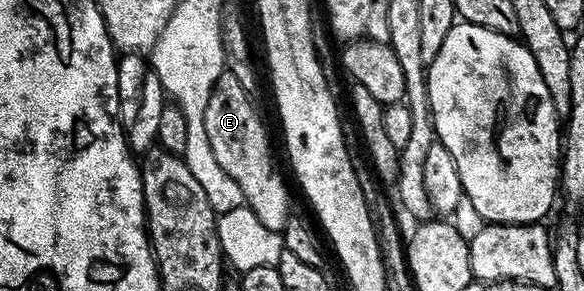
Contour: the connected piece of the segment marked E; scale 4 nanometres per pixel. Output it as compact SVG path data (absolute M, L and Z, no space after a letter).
M224 72L207 99L207 111L203 115L204 138L211 145L215 159L223 170L242 188L244 204L259 215L261 222L278 231L284 230L289 220L289 189L281 178L279 170L273 166L273 153L269 150L269 133L252 105L250 94L235 79L231 72Z

